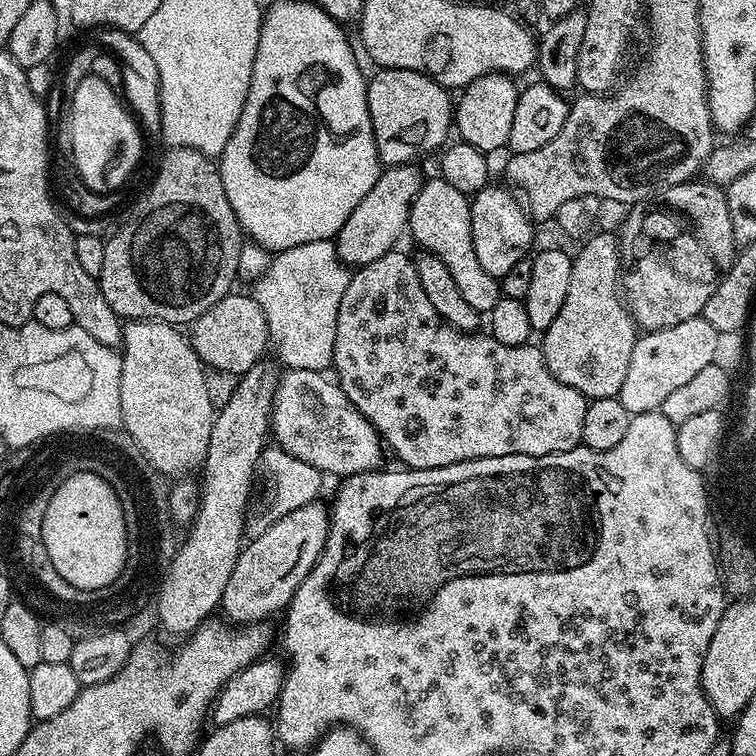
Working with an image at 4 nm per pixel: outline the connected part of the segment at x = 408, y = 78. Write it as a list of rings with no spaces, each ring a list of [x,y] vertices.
[[[380,68],[373,76],[371,73],[368,109],[381,165],[411,164],[419,161],[423,152],[435,153],[445,147],[454,124],[454,100],[448,96],[451,96],[449,89],[425,72]]]

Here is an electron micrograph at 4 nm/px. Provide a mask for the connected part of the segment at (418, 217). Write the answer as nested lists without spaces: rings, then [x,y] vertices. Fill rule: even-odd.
[[[442,178],[425,179],[418,190],[414,202],[410,206],[408,232],[421,245],[423,251],[434,254],[446,262],[446,270],[450,270],[454,283],[462,293],[462,298],[474,306],[474,310],[487,314],[501,298],[500,281],[497,277],[486,274],[482,262],[478,262],[478,254],[474,254],[474,238],[472,237],[472,205],[469,197],[462,190],[454,190],[450,182]]]

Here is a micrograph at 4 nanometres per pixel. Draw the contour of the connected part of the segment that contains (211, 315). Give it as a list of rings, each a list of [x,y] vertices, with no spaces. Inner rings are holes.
[[[252,294],[223,296],[210,310],[206,310],[190,325],[190,343],[198,358],[220,372],[239,378],[259,364],[269,347],[266,314]],[[192,331],[192,332],[191,332]],[[264,352],[264,353],[263,353]]]

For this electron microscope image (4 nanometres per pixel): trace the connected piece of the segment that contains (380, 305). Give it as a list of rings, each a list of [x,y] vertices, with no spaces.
[[[393,250],[382,254],[382,258],[374,258],[364,262],[360,269],[353,271],[349,278],[349,285],[346,286],[346,292],[342,296],[341,306],[338,309],[337,318],[337,337],[334,338],[333,358],[331,367],[334,369],[334,379],[339,384],[341,390],[346,394],[346,398],[350,398],[350,402],[363,414],[368,421],[379,432],[381,441],[386,445],[387,451],[392,452],[401,460],[404,468],[417,468],[418,470],[426,470],[427,468],[437,468],[438,466],[450,466],[454,462],[462,462],[463,460],[477,460],[478,458],[494,458],[495,456],[517,456],[518,454],[526,454],[527,456],[545,456],[546,454],[558,454],[565,452],[571,448],[581,447],[582,444],[582,422],[586,422],[586,410],[590,403],[588,397],[583,396],[578,390],[574,390],[574,386],[568,386],[566,382],[560,382],[546,366],[546,358],[544,357],[543,347],[537,346],[535,343],[519,344],[518,346],[506,346],[502,342],[498,342],[490,334],[477,334],[476,332],[460,332],[457,328],[450,324],[446,324],[444,319],[438,314],[438,310],[434,310],[434,306],[430,306],[430,298],[426,298],[426,290],[422,290],[422,282],[418,282],[418,270],[416,269],[413,257],[407,256],[401,250]]]

